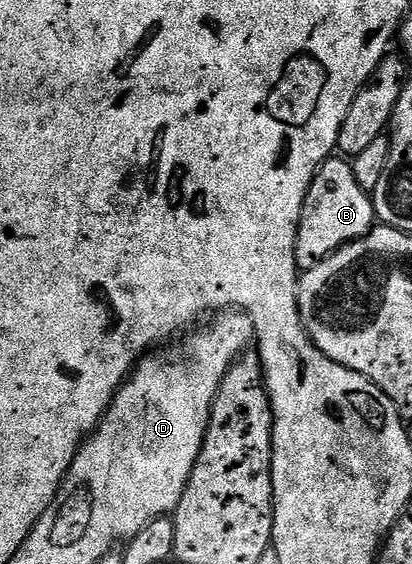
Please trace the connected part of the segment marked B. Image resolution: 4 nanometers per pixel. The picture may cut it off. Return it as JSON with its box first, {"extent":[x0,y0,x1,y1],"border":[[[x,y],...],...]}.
{"extent":[297,158,377,269],"border":[[[344,158],[336,159],[328,159],[317,170],[314,182],[310,182],[310,190],[302,206],[302,218],[298,226],[297,269],[313,268],[339,248],[345,248],[350,241],[367,236],[377,223],[372,197],[362,190],[362,186],[358,186],[358,178],[354,178],[351,163]]]}

